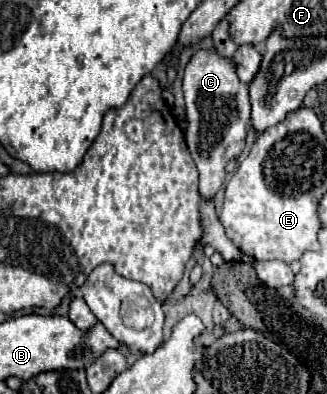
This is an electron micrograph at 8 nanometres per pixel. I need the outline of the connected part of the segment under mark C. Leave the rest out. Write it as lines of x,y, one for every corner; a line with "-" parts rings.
199,50
187,64
185,68
185,78
183,78
183,94
185,94
185,104
187,104
187,130
185,130
185,140
189,146
189,152
199,168
199,194
201,194
201,226
203,226
203,244
213,246
217,252
223,254
225,260
239,260
241,250
227,238
223,224
219,222
215,214
215,194
223,186
225,180
225,166
231,158
237,158
243,148
245,148
245,136
249,132
249,114
251,114
251,102
249,102
249,92
247,84
243,84
237,74
235,66
229,58
219,56
217,52
207,52

